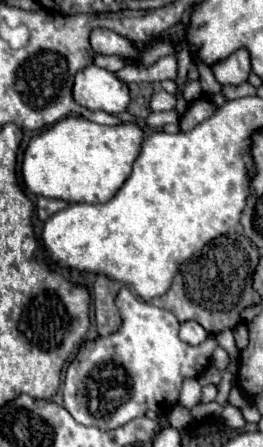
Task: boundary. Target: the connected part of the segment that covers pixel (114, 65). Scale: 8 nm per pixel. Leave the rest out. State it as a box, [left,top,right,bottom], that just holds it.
[93,55,127,72]

